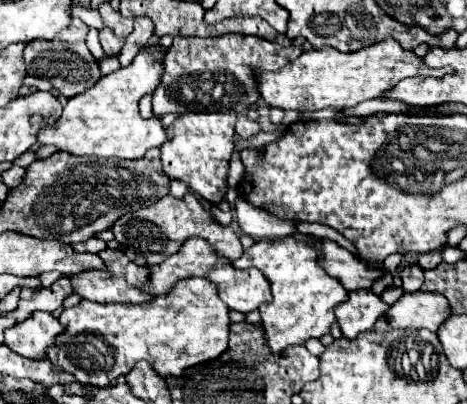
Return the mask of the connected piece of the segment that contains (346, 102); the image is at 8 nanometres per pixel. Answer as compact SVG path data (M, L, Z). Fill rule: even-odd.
M386 37L380 43L354 53L340 53L332 47L312 49L280 71L260 71L260 95L272 107L312 113L326 107L354 107L360 101L376 99L384 91L396 87L398 81L412 75L435 77L436 69L430 69L412 51L402 49L396 39Z

